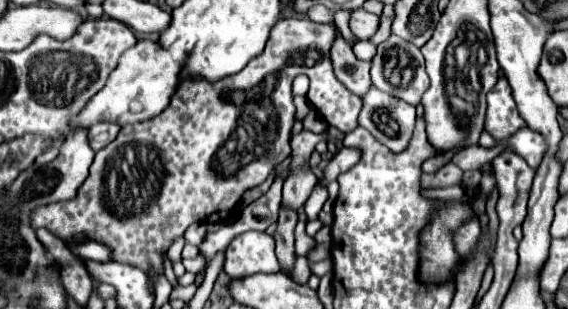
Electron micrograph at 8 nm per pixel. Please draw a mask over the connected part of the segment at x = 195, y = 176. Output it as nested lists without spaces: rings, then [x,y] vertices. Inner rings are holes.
[[[308,17],[280,19],[272,27],[264,53],[252,59],[240,73],[224,77],[216,83],[208,83],[202,79],[186,79],[174,93],[170,107],[166,107],[164,113],[148,121],[122,127],[118,137],[96,153],[94,163],[90,167],[90,175],[78,189],[76,199],[36,209],[32,213],[32,225],[48,229],[62,241],[70,241],[82,233],[92,241],[102,241],[110,247],[112,261],[142,269],[150,277],[148,289],[154,293],[152,277],[164,273],[164,255],[174,243],[174,239],[178,239],[192,223],[218,223],[228,219],[232,209],[242,199],[244,191],[264,183],[274,171],[274,167],[290,155],[288,141],[294,125],[292,81],[296,75],[304,73],[310,77],[308,101],[318,109],[318,113],[326,119],[330,127],[336,127],[342,133],[350,133],[358,127],[356,119],[360,113],[360,97],[350,93],[334,77],[328,55],[332,41],[334,27],[330,23],[320,25],[310,21]],[[256,71],[262,79],[260,93],[264,97],[256,93]],[[232,137],[238,139],[236,145],[226,143]]]

